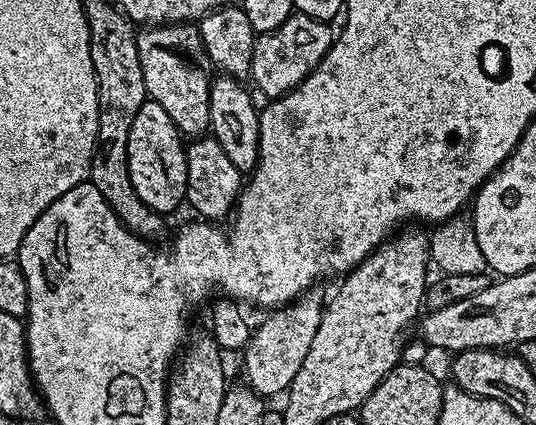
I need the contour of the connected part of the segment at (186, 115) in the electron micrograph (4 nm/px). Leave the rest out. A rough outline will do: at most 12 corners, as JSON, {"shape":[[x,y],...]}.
{"shape":[[193,22],[137,34],[146,97],[182,137],[210,131],[211,65]]}

